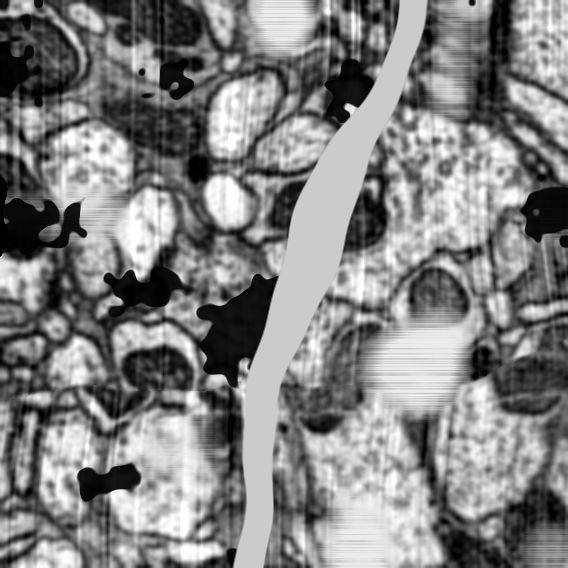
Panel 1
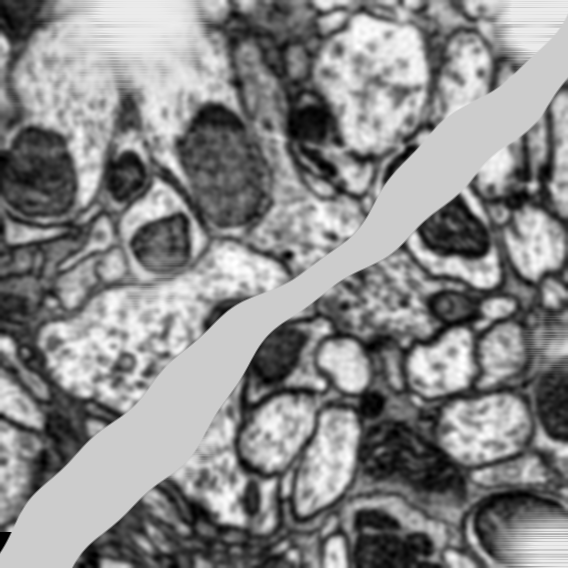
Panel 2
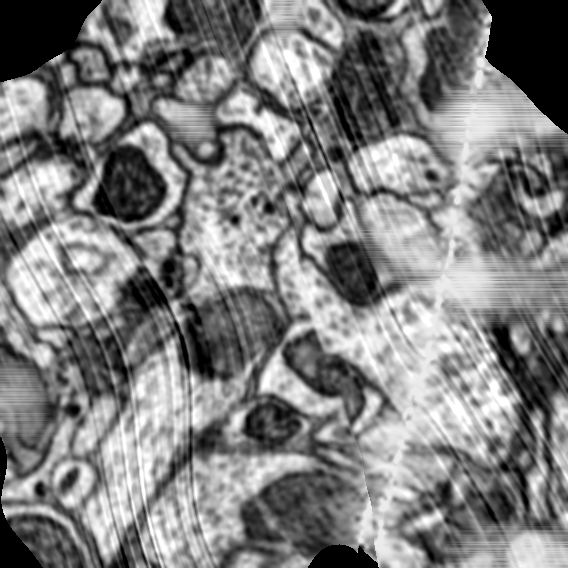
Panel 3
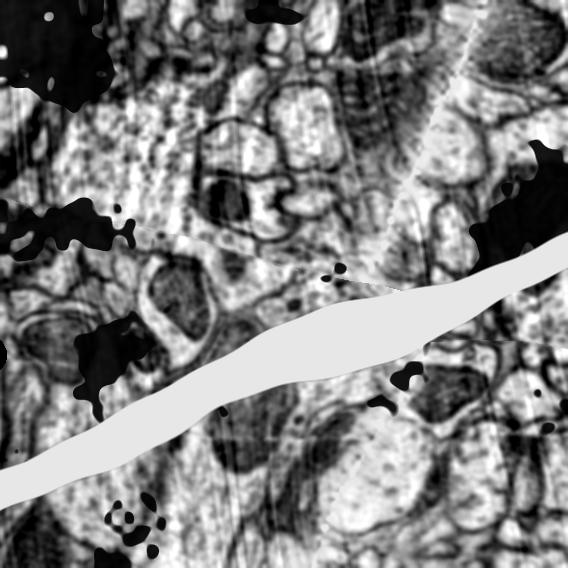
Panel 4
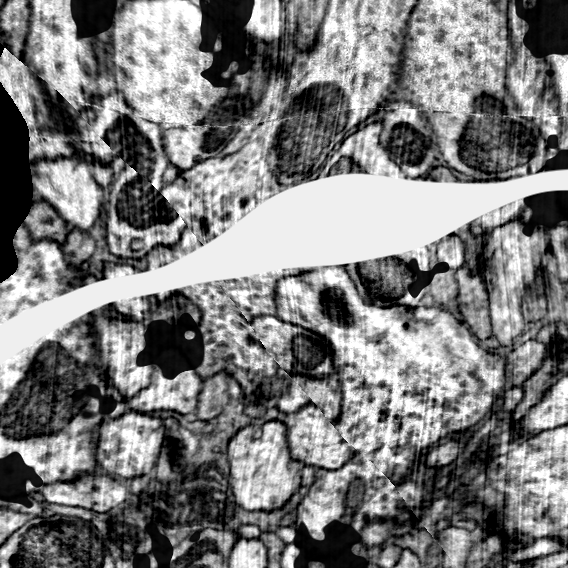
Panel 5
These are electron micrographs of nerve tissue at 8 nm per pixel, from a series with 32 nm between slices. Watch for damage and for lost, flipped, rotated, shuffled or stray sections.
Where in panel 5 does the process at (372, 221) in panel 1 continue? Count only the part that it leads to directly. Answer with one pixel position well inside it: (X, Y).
(288, 348)

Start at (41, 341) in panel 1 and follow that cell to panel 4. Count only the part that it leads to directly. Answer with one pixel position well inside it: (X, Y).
(563, 377)

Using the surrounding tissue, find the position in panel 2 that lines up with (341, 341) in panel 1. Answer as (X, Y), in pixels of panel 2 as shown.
(256, 214)

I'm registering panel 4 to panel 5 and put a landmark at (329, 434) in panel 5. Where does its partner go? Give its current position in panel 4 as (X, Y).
(235, 151)

